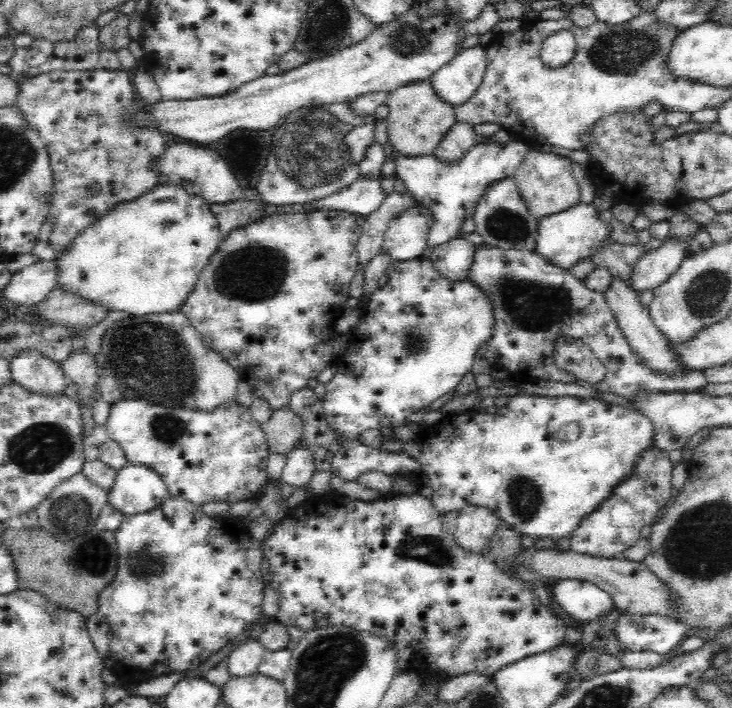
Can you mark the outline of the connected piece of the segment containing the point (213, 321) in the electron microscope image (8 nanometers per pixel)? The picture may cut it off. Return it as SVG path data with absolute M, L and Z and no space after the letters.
M300 210L296 214L276 214L276 216L263 217L256 222L246 224L246 226L240 226L240 228L229 232L228 236L220 238L214 254L210 256L208 264L199 274L194 290L180 308L180 312L186 315L192 329L197 330L205 344L220 354L228 364L231 364L238 371L240 380L248 382L252 386L254 389L253 396L268 401L272 410L284 408L293 392L306 387L312 378L317 378L322 369L333 364L335 359L332 353L333 339L331 338L334 332L333 324L343 312L342 304L349 300L348 288L350 288L350 282L352 282L359 264L356 245L364 221L365 217L343 210Z

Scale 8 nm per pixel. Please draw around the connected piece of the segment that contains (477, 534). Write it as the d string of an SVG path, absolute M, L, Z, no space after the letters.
M466 504L458 516L454 537L464 550L480 553L489 544L498 522L499 519L486 506Z

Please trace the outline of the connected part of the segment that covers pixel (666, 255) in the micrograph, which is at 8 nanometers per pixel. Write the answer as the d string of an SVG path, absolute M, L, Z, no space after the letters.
M670 236L644 253L636 262L628 284L638 294L658 288L680 266L688 241L670 241Z

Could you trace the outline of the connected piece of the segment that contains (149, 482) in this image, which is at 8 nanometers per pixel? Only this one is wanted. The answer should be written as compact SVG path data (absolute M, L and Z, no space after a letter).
M130 463L117 471L114 485L107 492L108 504L124 516L154 510L167 494L162 477L149 467Z

